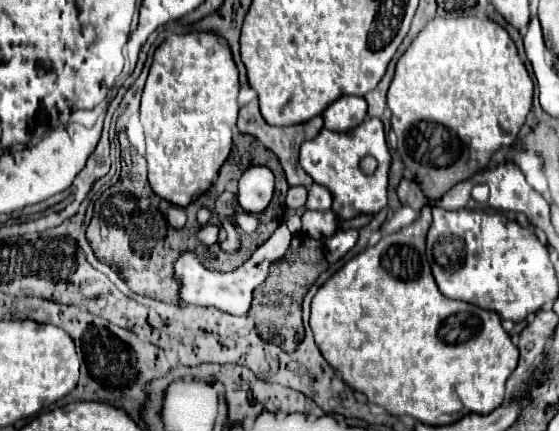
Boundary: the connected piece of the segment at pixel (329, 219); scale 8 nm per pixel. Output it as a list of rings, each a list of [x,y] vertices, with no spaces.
[[[304,211],[302,215],[302,233],[314,239],[326,239],[336,233],[338,217],[332,211]]]

